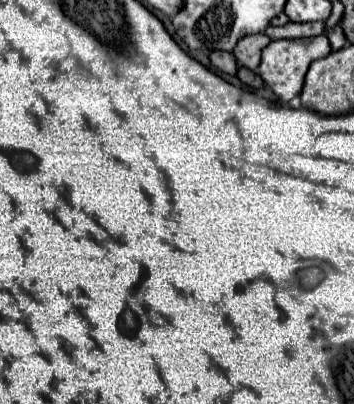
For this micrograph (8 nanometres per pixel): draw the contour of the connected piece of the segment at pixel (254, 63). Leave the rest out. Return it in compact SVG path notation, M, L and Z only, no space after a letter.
M252 34L252 36L242 38L234 48L234 58L236 58L238 66L256 70L260 64L260 52L268 44L270 44L270 38L266 34Z

